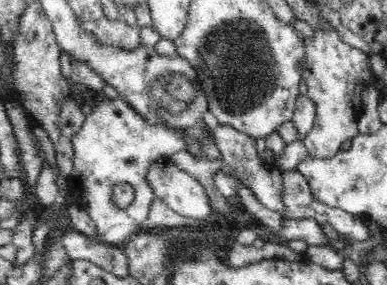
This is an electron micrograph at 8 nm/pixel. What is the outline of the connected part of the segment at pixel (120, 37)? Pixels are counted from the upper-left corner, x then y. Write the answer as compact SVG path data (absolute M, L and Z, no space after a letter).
M102 16L99 20L79 20L84 30L98 38L100 44L131 50L141 45L139 26L126 23L121 17L112 20Z

